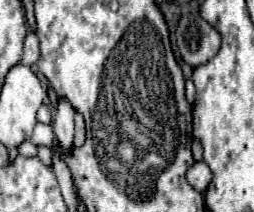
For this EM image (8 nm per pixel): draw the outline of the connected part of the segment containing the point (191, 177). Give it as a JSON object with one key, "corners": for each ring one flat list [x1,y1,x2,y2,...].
{"corners":[[195,162,189,170,187,170,187,182,197,190,197,192,205,192,209,182,211,182,211,170,205,162]]}

